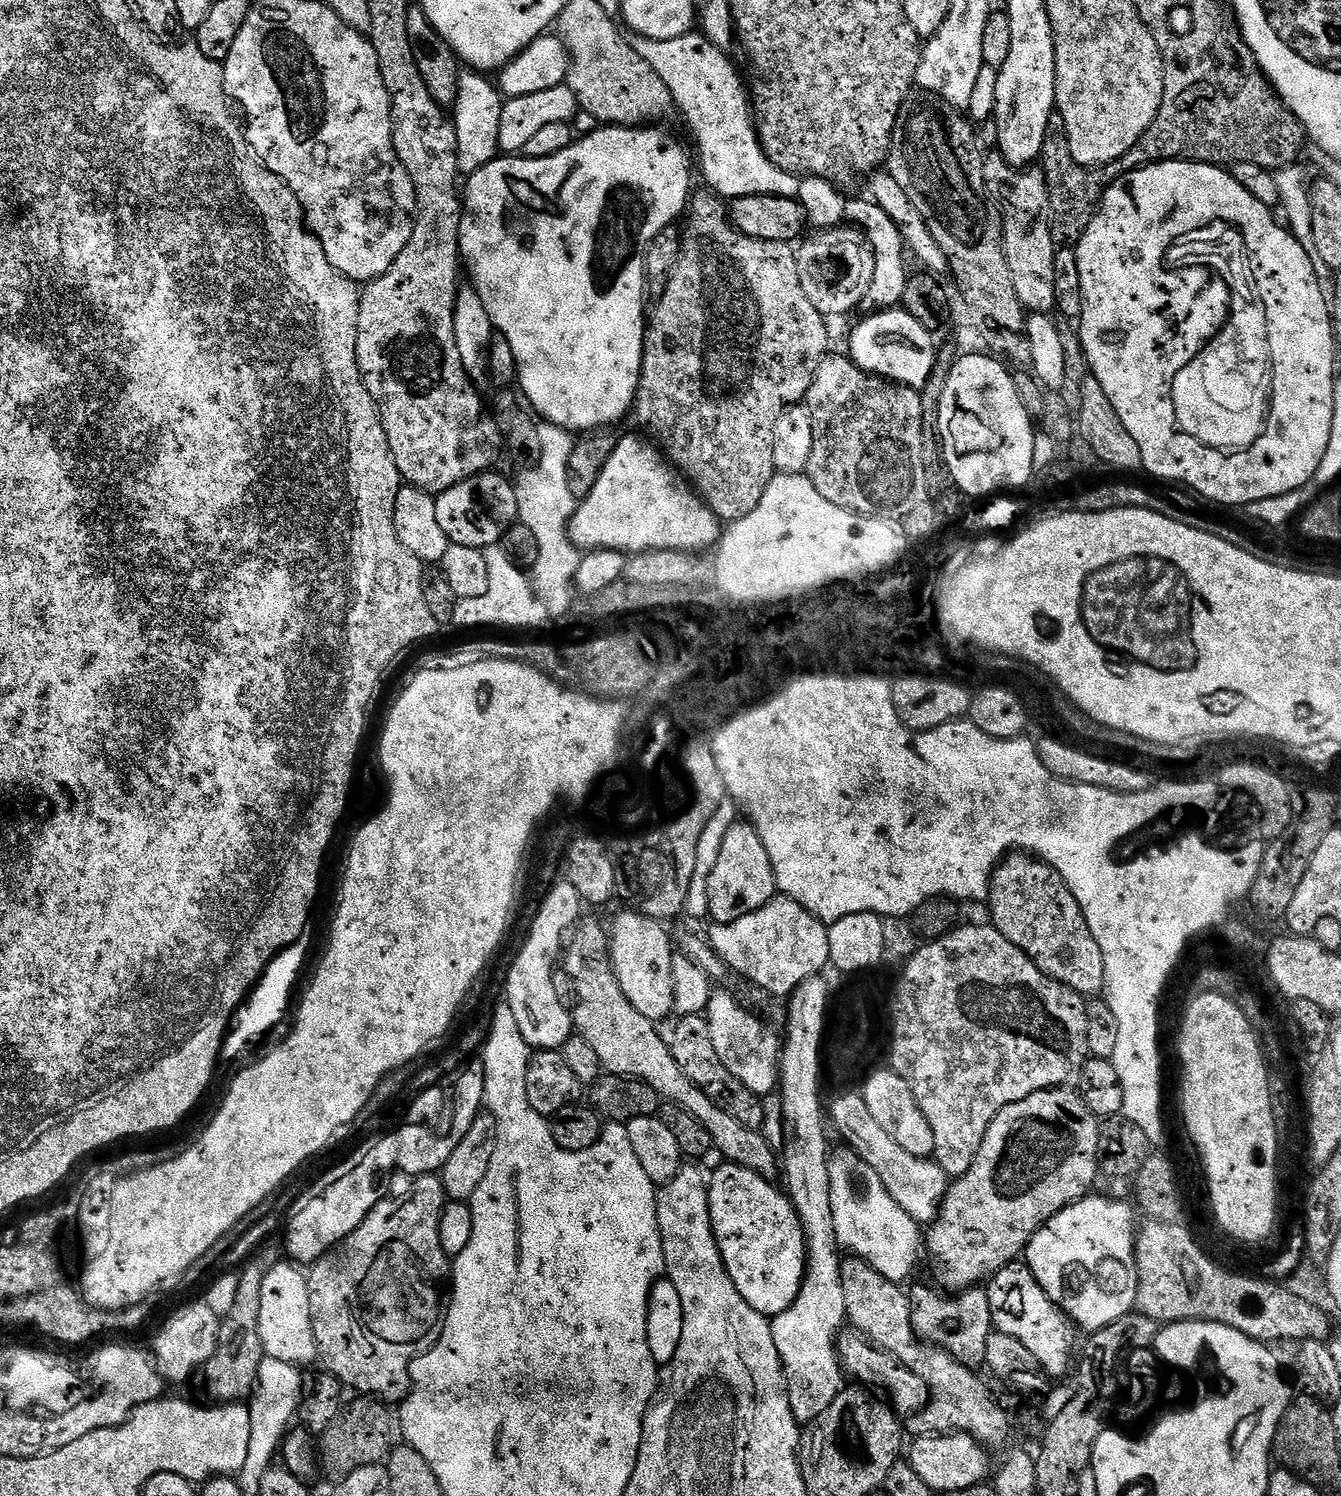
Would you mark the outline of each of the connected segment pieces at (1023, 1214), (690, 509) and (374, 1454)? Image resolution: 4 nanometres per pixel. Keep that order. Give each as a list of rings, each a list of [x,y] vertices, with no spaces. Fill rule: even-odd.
[[[1068,1086],[1047,1088],[1038,1094],[1030,1094],[1030,1098],[1022,1098],[1022,1102],[1014,1102],[1010,1106],[1006,1106],[997,1114],[994,1122],[990,1122],[986,1134],[982,1138],[982,1146],[978,1146],[978,1154],[974,1158],[970,1170],[966,1170],[966,1174],[959,1177],[955,1182],[949,1183],[948,1193],[944,1196],[944,1205],[940,1207],[940,1213],[937,1214],[936,1219],[932,1221],[926,1232],[926,1252],[932,1255],[932,1272],[936,1275],[937,1280],[935,1283],[945,1293],[959,1294],[968,1291],[969,1288],[983,1285],[998,1270],[1002,1270],[1010,1263],[1019,1261],[1029,1242],[1032,1241],[1033,1234],[1046,1221],[1054,1218],[1060,1211],[1070,1207],[1076,1201],[1084,1199],[1093,1191],[1092,1183],[1095,1182],[1096,1176],[1098,1177],[1100,1172],[1098,1138],[1100,1137],[1101,1121],[1086,1106],[1086,1102],[1080,1097],[1079,1091],[1072,1089],[1071,1092],[1070,1089],[1071,1087]]]
[[[623,436],[617,441],[614,454],[607,460],[595,483],[594,490],[578,505],[568,524],[568,536],[581,551],[610,548],[625,554],[647,550],[681,550],[695,552],[700,548],[711,549],[722,536],[722,524],[708,504],[689,482],[671,466],[667,457],[645,437]]]
[[[360,1398],[322,1433],[318,1444],[318,1456],[322,1468],[335,1478],[354,1474],[362,1466],[381,1463],[394,1447],[392,1439],[398,1436],[398,1420],[387,1403],[376,1398]]]

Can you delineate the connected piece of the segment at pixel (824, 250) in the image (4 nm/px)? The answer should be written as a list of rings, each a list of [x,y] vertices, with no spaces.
[[[837,226],[811,234],[812,237],[809,235],[799,245],[796,254],[802,291],[825,318],[844,316],[854,311],[860,303],[865,303],[870,282],[874,280],[876,255],[868,240],[868,233],[855,226]]]

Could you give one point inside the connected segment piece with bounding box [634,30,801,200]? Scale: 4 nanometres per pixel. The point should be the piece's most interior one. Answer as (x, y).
(704, 85)

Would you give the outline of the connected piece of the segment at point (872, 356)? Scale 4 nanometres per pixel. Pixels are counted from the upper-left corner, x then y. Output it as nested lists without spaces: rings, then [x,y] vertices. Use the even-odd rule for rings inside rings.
[[[903,307],[885,308],[871,313],[852,332],[852,352],[850,359],[863,372],[872,376],[880,376],[884,380],[892,380],[896,384],[905,384],[908,388],[923,389],[925,382],[936,365],[938,347],[933,329],[922,326],[918,318],[914,318]]]

